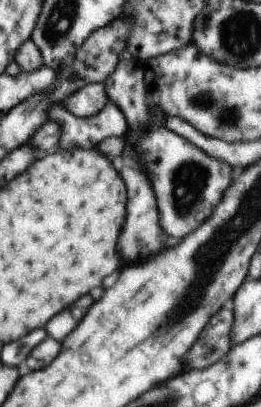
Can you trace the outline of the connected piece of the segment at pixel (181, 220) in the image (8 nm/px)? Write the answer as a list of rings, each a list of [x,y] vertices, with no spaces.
[[[157,126],[143,134],[136,141],[134,150],[144,164],[144,171],[149,172],[159,211],[163,211],[163,227],[167,227],[167,235],[171,237],[185,237],[197,229],[213,213],[225,189],[231,185],[229,165],[221,163],[170,128]]]

